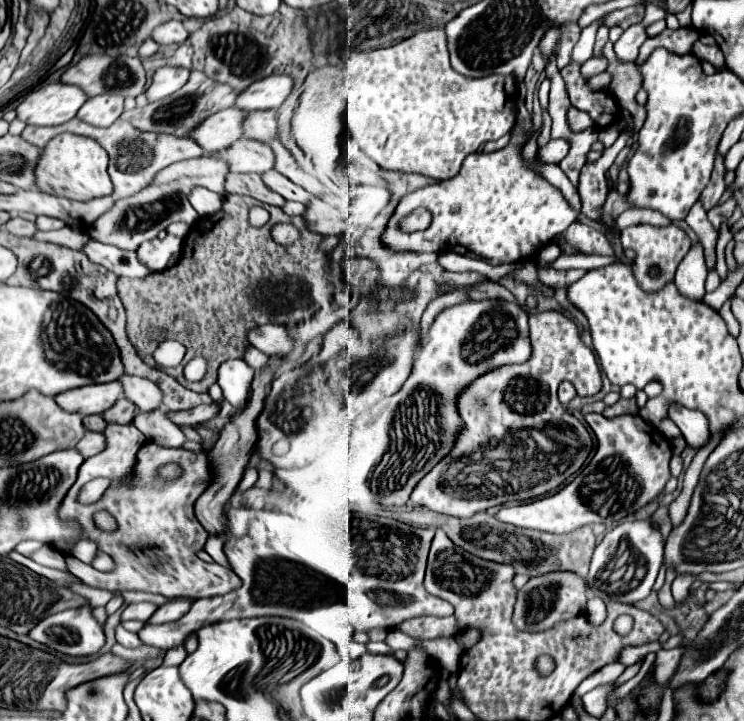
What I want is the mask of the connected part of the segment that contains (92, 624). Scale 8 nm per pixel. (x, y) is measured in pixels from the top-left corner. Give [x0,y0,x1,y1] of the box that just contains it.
[30,607,106,655]

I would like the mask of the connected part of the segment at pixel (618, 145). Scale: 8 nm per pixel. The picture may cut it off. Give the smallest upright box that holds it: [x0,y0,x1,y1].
[578,135,628,219]

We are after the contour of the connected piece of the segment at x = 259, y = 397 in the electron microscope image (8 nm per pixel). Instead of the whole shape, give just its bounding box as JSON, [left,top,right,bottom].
[196,357,282,533]

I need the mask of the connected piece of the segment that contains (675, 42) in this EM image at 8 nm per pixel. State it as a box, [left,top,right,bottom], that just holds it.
[636,27,700,63]

